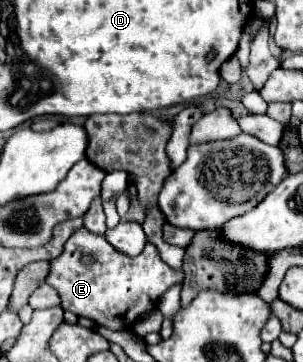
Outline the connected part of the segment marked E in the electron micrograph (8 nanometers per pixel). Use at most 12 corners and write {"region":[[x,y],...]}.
{"region":[[75,230],[49,264],[63,310],[111,330],[157,308],[181,272],[147,242],[119,254]]}

